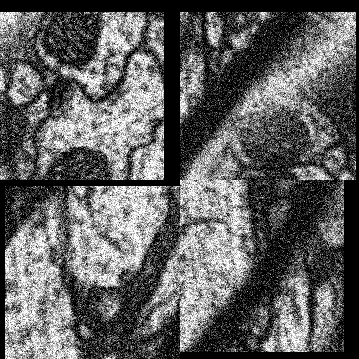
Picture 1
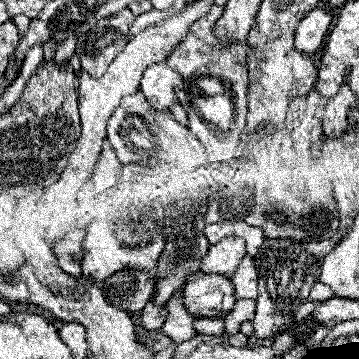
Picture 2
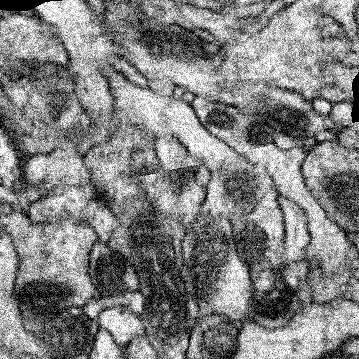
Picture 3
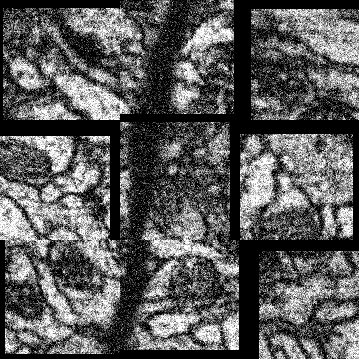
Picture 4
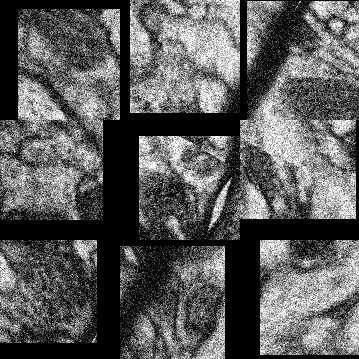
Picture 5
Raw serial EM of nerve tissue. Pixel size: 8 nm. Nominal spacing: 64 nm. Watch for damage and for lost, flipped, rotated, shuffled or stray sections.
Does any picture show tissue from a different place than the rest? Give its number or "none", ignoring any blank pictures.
1

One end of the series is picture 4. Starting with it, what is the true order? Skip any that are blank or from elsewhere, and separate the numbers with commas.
4, 3, 5, 2

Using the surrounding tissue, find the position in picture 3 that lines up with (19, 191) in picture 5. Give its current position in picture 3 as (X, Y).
(31, 258)

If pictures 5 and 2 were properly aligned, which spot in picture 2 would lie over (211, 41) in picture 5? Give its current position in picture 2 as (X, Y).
(152, 33)

